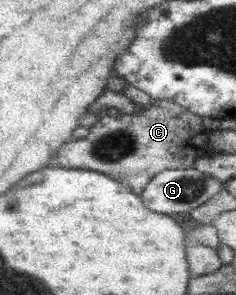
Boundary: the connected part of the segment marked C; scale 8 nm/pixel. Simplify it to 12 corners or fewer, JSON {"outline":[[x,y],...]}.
{"outline":[[171,101],[105,113],[55,154],[140,195],[162,170],[214,154],[201,117]]}

